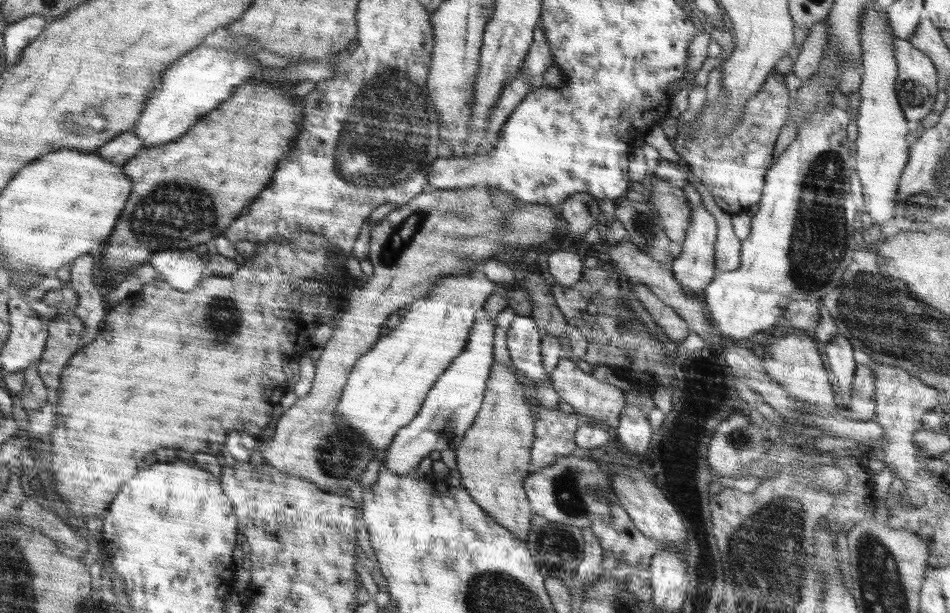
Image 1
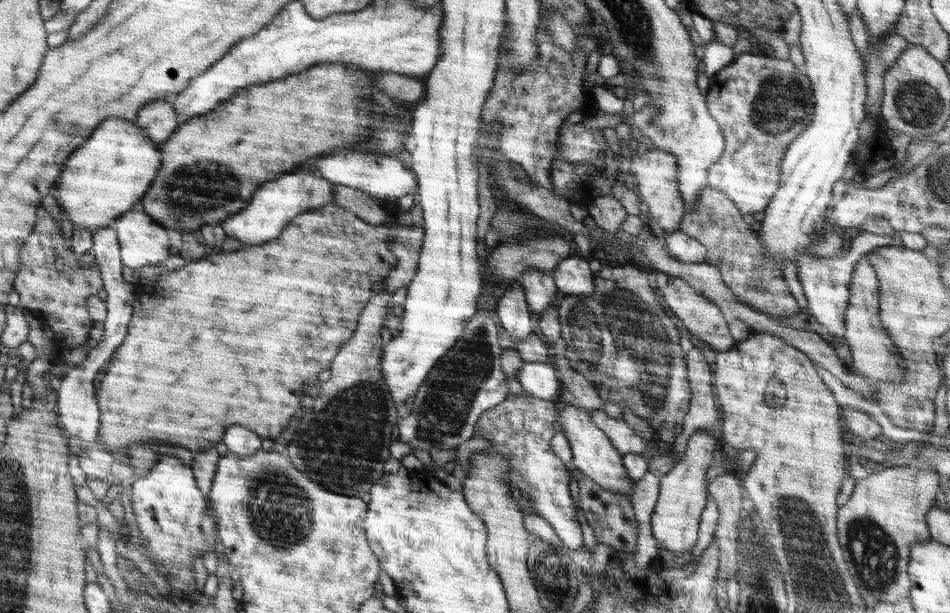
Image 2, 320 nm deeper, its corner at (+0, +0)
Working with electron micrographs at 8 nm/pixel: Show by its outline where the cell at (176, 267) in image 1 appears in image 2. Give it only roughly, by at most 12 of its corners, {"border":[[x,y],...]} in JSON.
{"border":[[144,211],[112,222],[123,266],[170,258],[166,228]]}

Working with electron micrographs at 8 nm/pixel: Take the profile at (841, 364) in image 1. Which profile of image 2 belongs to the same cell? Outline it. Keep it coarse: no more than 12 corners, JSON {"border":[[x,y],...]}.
{"border":[[862,229],[845,257],[798,252],[807,308],[836,337],[846,330],[856,263],[894,235]]}

